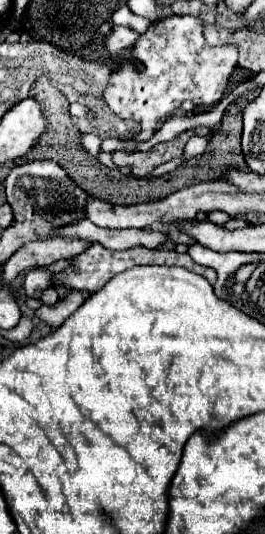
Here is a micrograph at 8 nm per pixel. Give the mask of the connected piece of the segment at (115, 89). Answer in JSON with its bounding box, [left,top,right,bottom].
[105,16,237,140]

